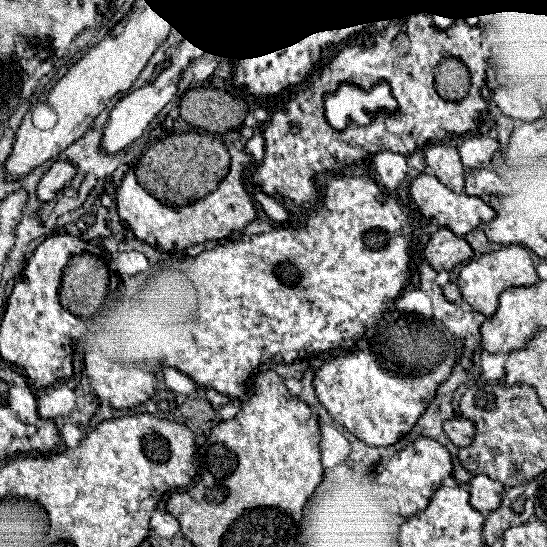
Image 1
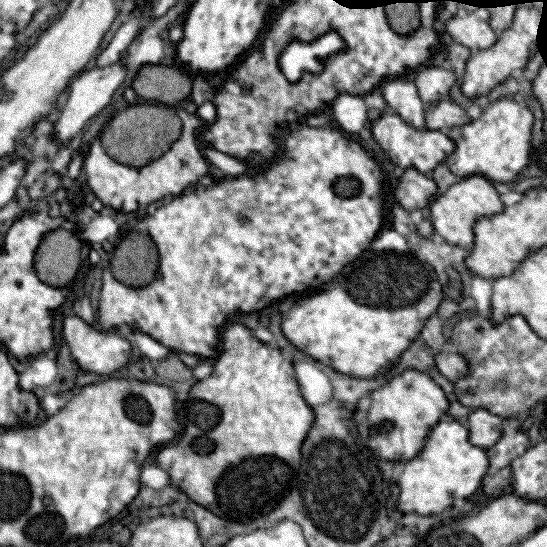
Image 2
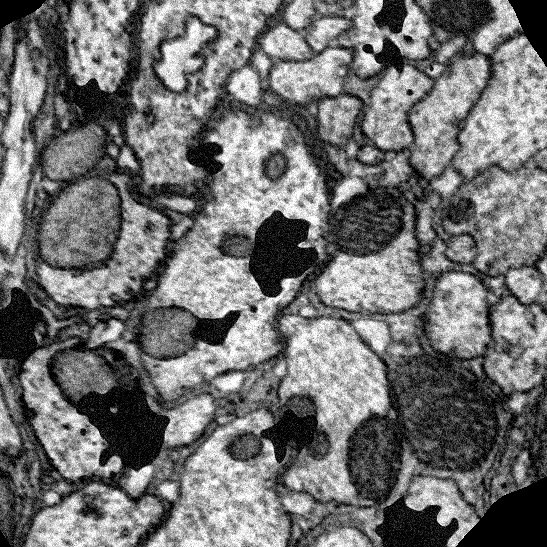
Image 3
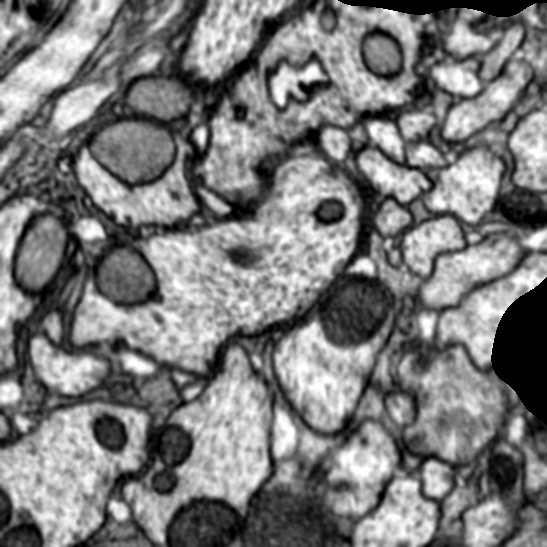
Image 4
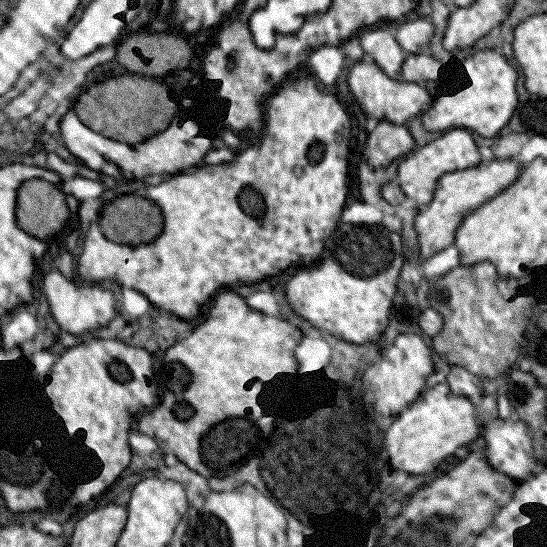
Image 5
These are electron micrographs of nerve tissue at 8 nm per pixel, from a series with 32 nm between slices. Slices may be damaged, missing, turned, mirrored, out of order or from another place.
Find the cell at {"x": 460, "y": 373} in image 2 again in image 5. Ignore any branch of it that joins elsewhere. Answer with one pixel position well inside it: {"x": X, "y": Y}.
{"x": 431, "y": 321}

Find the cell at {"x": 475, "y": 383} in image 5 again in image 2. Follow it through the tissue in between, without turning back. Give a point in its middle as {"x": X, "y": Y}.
{"x": 486, "y": 429}

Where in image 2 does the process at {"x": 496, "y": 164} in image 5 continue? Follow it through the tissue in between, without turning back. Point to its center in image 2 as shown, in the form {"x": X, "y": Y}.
{"x": 501, "y": 241}

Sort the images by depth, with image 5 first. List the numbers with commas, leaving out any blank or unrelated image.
5, 3, 1, 4, 2

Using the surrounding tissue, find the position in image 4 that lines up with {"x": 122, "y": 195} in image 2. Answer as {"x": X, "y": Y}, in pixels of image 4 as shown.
{"x": 113, "y": 204}

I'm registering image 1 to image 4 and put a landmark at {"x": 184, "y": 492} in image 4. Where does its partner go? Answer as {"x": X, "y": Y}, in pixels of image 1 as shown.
{"x": 237, "y": 503}

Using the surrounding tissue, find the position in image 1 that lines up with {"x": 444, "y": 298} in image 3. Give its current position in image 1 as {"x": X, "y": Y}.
{"x": 414, "y": 454}

